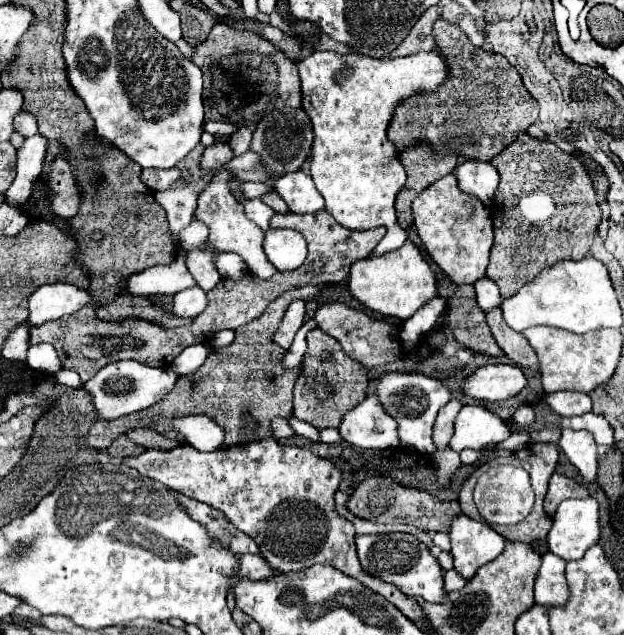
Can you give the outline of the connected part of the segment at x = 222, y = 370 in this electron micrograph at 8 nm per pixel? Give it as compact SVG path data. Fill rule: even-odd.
M302 286L280 294L274 302L268 304L262 316L236 330L236 340L228 348L212 350L206 362L194 374L180 376L174 390L164 400L146 410L120 416L120 420L98 420L88 434L88 446L106 450L112 440L116 440L120 434L136 426L148 426L158 430L166 438L184 442L180 440L180 436L176 436L176 432L172 432L168 420L172 420L172 416L196 416L196 414L212 416L212 420L216 420L216 424L224 428L224 446L234 446L236 442L242 444L272 436L270 428L272 418L276 416L288 418L292 414L292 388L300 374L300 368L292 368L292 372L288 372L288 368L282 366L284 348L280 348L274 342L274 332L278 330L278 324L282 322L282 316L292 300L308 300L314 294L322 292L324 288L326 286ZM244 412L248 412L252 420L256 420L256 436L244 436L244 432L240 432L240 428L244 428Z

